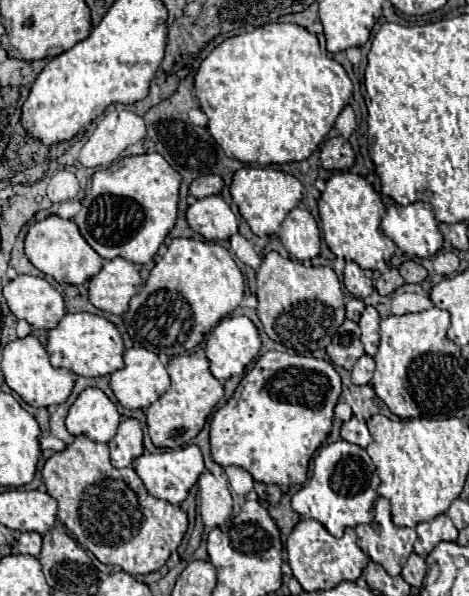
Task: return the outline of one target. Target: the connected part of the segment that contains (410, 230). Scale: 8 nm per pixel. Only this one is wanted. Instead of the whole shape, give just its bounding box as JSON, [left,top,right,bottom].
[382,202,442,258]

